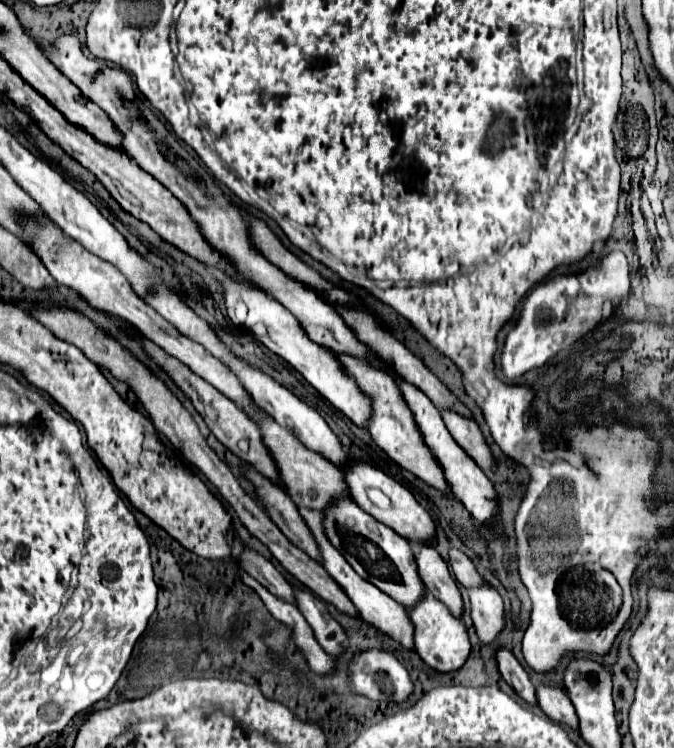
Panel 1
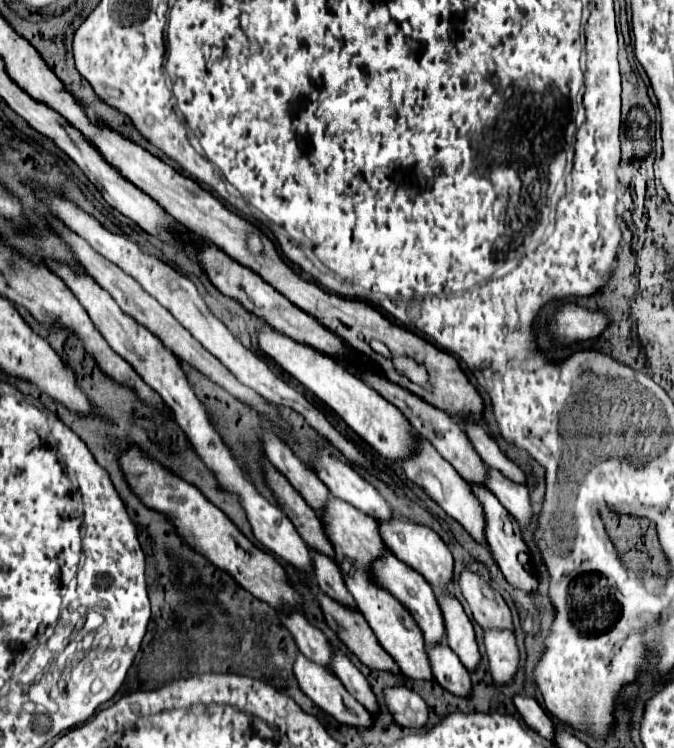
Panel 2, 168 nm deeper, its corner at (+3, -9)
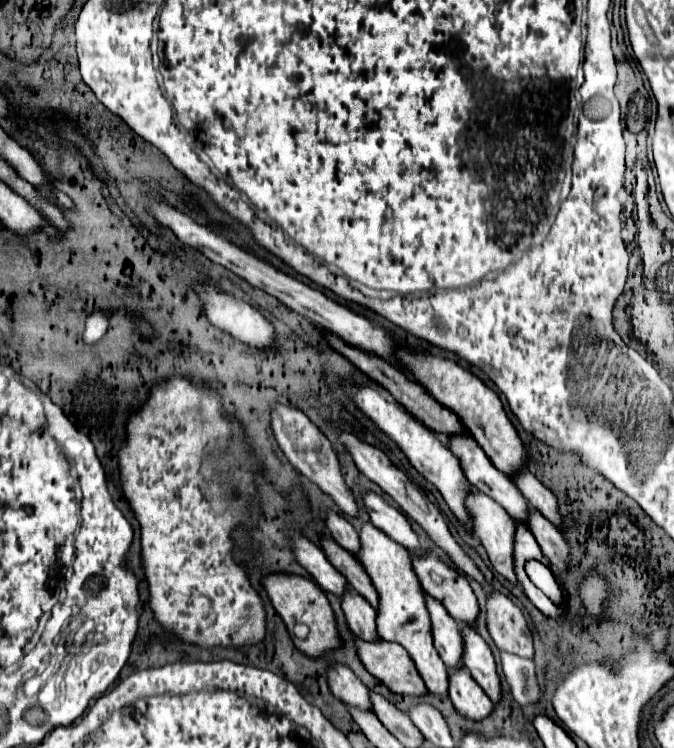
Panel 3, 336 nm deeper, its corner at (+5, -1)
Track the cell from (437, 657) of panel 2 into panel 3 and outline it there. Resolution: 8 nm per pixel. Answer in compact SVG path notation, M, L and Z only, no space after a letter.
M464 669L450 671L448 697L462 715L474 721L480 721L492 713L492 701L488 699L488 695L484 695L482 687Z

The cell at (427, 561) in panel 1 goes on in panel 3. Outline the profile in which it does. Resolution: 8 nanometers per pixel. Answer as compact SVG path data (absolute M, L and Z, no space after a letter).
M460 623L458 627L464 639L462 663L470 671L474 681L484 689L484 693L496 703L500 699L500 677L496 673L494 655L474 627L468 627L466 623Z

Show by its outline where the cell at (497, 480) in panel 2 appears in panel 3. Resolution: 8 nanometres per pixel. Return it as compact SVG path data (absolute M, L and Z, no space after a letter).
M528 507L528 529L532 531L532 535L536 537L540 549L544 551L546 559L558 567L564 569L566 561L568 561L568 553L570 547L568 543L562 539L562 533L536 509Z

